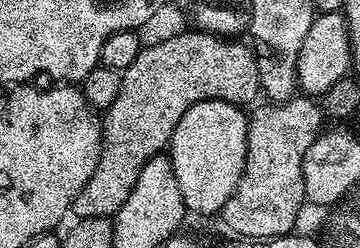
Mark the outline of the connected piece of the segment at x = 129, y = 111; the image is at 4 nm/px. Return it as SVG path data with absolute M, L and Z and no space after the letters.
M191 30L181 35L172 35L161 43L152 43L149 47L148 44L141 46L138 57L134 57L134 61L121 74L118 97L114 97L114 105L110 105L102 115L102 145L98 165L78 197L74 197L71 210L73 216L80 219L107 219L116 215L118 209L122 209L126 197L130 197L130 189L134 189L134 181L138 181L142 165L167 148L178 121L182 121L182 113L186 113L190 105L203 99L221 99L227 103L248 105L255 95L261 94L256 57L247 42L225 41L221 36L212 35L208 31Z

